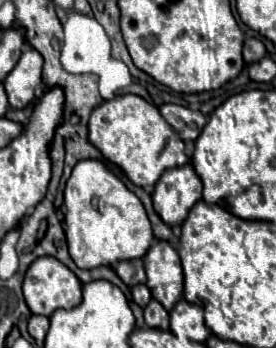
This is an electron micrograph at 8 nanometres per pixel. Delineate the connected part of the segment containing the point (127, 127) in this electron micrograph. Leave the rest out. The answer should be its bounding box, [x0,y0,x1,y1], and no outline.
[89,94,189,192]

